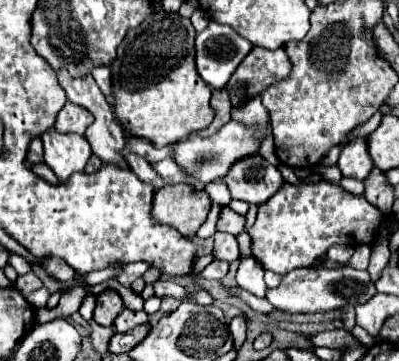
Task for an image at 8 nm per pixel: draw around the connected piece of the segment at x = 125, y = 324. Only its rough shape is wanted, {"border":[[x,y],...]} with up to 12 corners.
{"border":[[123,310],[113,326],[117,332],[127,332],[133,326],[147,322],[145,312]]}

